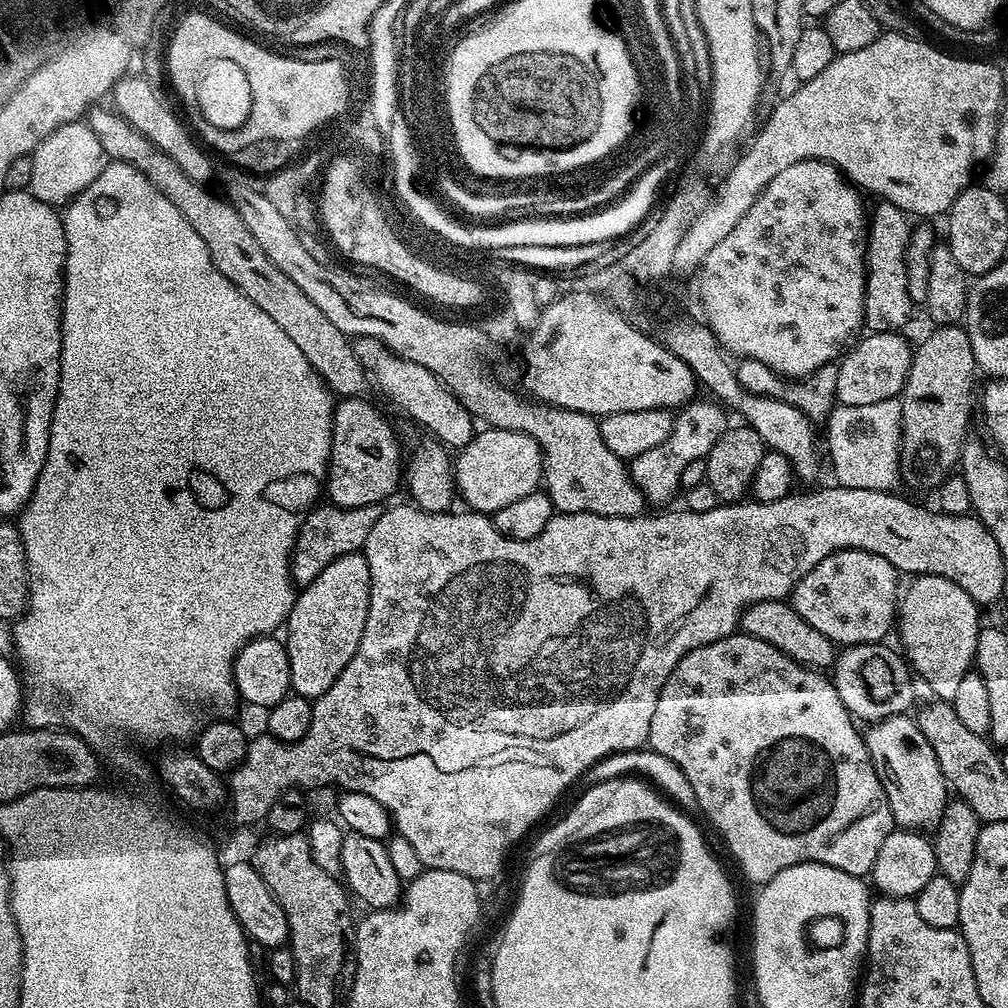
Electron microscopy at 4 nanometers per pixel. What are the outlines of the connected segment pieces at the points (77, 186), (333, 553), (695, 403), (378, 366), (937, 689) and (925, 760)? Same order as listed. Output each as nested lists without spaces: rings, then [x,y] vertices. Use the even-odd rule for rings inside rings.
[[[84,122],[64,124],[51,132],[32,151],[30,159],[32,169],[28,188],[32,195],[53,206],[67,205],[79,192],[86,190],[86,186],[90,186],[90,182],[102,174],[106,163],[102,142],[94,138],[94,132]]]
[[[379,504],[357,508],[327,507],[313,508],[305,516],[296,535],[296,545],[292,551],[292,582],[297,586],[314,582],[314,578],[318,578],[318,574],[322,574],[322,570],[326,570],[330,562],[334,562],[334,558],[342,558],[342,554],[361,551],[382,511]]]
[[[693,399],[675,413],[666,442],[654,446],[654,450],[646,450],[646,454],[638,454],[630,461],[632,483],[638,486],[638,490],[649,505],[664,504],[667,500],[674,499],[676,492],[678,496],[681,491],[682,470],[686,470],[690,462],[705,459],[714,442],[718,442],[725,428],[729,427],[729,413],[719,403],[711,399],[708,399],[709,401],[700,399]]]
[[[369,336],[357,337],[353,348],[360,364],[371,376],[373,383],[380,385],[383,394],[414,421],[430,430],[429,433],[445,447],[459,450],[472,441],[476,433],[474,418],[460,404],[460,400],[445,387],[440,377],[416,362],[410,362],[393,354],[378,339],[372,339]]]
[[[924,575],[915,577],[913,583],[907,588],[905,594],[901,595],[897,605],[896,634],[905,648],[902,647],[905,659],[912,670],[923,680],[934,692],[937,699],[951,702],[954,698],[959,683],[971,669],[974,662],[977,639],[982,627],[980,621],[980,606],[974,603],[966,590],[962,589],[956,582],[940,575]]]
[[[908,714],[877,720],[869,728],[872,729],[869,732],[865,731],[863,738],[868,747],[874,770],[888,795],[893,821],[899,827],[909,830],[935,829],[942,818],[944,807],[947,806],[950,799],[950,789],[948,781],[945,780],[942,770],[938,766],[938,758],[934,754],[934,746],[930,746],[930,742],[926,742],[926,734],[922,734],[922,730],[917,726],[915,719]]]

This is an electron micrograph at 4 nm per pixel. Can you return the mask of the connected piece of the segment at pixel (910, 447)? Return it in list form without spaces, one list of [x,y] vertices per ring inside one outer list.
[[[936,326],[933,332],[912,353],[910,374],[898,399],[901,404],[900,466],[902,480],[912,488],[939,489],[944,479],[960,463],[968,428],[968,415],[972,412],[972,375],[977,375],[974,350],[970,350],[970,338],[963,327]]]

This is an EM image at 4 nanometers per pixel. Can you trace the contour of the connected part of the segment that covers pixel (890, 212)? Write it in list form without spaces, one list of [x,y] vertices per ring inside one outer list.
[[[877,203],[868,221],[868,253],[864,259],[864,322],[869,333],[900,332],[908,324],[914,305],[908,289],[906,250],[913,225],[901,208]]]

